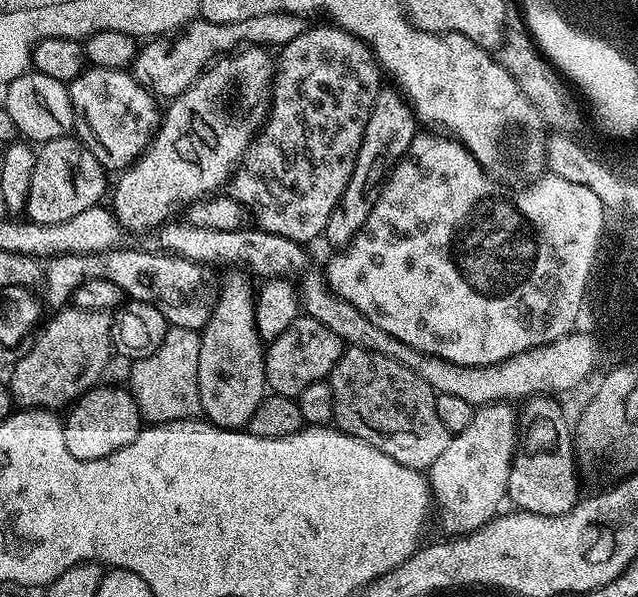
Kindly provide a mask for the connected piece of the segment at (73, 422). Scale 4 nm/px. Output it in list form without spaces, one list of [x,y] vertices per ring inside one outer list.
[[[96,385],[82,394],[66,411],[62,419],[65,432],[65,448],[69,448],[69,456],[77,460],[97,460],[125,448],[125,444],[133,444],[141,429],[141,417],[138,404],[130,389],[119,386]]]

